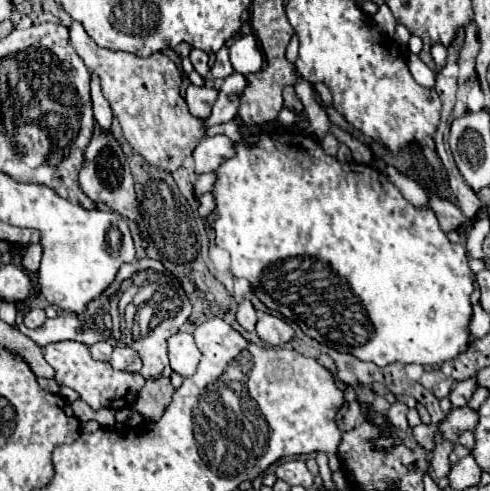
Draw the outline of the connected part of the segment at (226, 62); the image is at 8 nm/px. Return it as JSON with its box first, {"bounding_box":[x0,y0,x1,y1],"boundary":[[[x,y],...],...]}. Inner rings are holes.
{"bounding_box":[210,46,234,78],"boundary":[[[222,46],[220,52],[216,52],[216,64],[210,72],[214,78],[226,78],[234,72],[234,68],[230,64],[230,56],[228,56],[228,46]]]}

